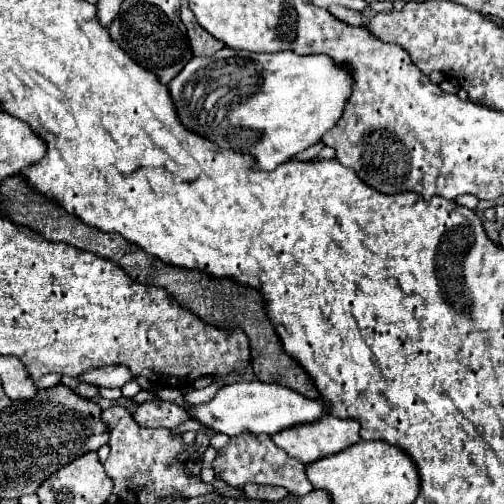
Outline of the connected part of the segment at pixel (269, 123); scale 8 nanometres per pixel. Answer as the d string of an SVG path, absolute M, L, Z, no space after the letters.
M223 48L211 58L193 58L169 82L179 120L195 134L213 140L221 148L251 154L259 170L275 170L295 154L317 144L323 134L335 126L351 96L353 72L349 64L335 64L327 54L299 56L295 52L255 54L245 50Z

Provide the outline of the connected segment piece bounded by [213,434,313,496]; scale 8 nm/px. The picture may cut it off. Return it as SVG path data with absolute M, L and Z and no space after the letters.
M243 434L243 436L231 438L231 444L223 452L219 452L217 460L213 462L213 468L231 486L245 486L247 482L271 484L271 486L283 486L289 492L299 494L299 496L305 496L313 490L313 484L307 480L305 466L289 458L283 450L279 450L269 436Z

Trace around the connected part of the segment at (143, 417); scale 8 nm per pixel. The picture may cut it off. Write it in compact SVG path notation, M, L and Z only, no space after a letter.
M163 400L139 404L139 408L135 410L133 416L139 424L149 426L149 428L173 430L179 424L187 422L187 412L183 408L179 408L177 404L171 404L171 402L163 402Z

